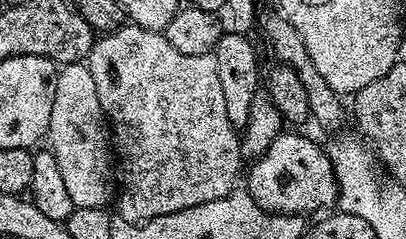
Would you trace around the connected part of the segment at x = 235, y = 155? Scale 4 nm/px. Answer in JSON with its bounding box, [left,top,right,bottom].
[86,25,242,223]

